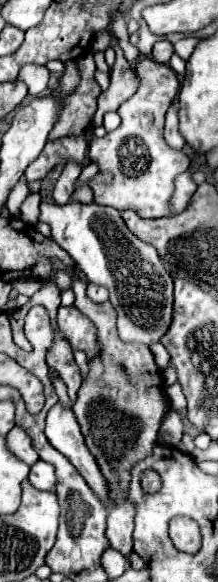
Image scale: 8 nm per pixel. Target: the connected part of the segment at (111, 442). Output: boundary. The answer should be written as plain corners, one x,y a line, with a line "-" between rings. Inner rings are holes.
74,277
72,291
76,293
76,307
86,313
98,327
98,341
102,345
102,355
88,361
90,373
84,379
78,399
74,403
74,415
80,423
82,435
90,453
96,457
100,471
108,479
112,489
114,509
108,515
106,537
110,547
120,551
126,559
132,553
132,517
134,509
128,501
128,481
130,469
136,461
152,453
154,443
158,441
158,427
168,413
164,401
164,381
162,371
156,367
150,349
142,343
126,343
118,337
116,331
116,309
110,301
94,303
86,295
86,283

